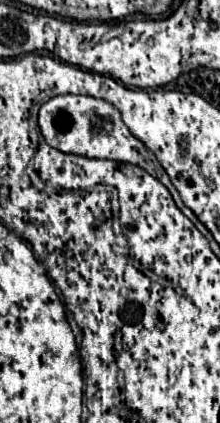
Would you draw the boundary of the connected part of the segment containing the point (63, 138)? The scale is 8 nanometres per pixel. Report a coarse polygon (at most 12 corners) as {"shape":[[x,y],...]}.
{"shape":[[88,95],[40,107],[46,143],[62,153],[146,169],[180,201],[154,153],[120,111]]}

